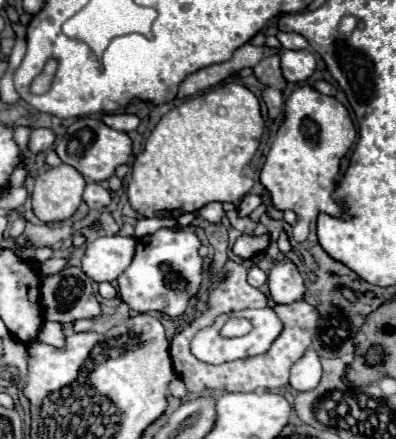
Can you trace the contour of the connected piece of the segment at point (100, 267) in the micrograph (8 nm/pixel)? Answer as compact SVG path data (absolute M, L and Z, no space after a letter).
M97 237L91 245L87 245L83 255L83 271L95 283L111 283L115 281L131 263L135 253L133 237Z

